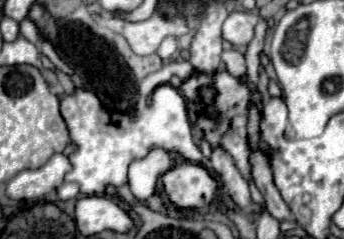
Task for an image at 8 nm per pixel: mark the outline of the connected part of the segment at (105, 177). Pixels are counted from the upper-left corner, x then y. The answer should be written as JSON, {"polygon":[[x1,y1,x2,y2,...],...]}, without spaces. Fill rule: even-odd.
{"polygon":[[171,84,157,86,147,104,137,104,135,110,127,114,107,112,101,100,83,88,75,88,73,92,59,92,59,104,71,144,77,146,77,150,69,154,71,172,65,174,65,182,79,184,79,194,83,196,103,196,107,186,119,188,127,184,129,164,133,160,145,158,153,148,161,148,169,154,177,152,187,162,203,164,203,154,191,136,185,98]]}

